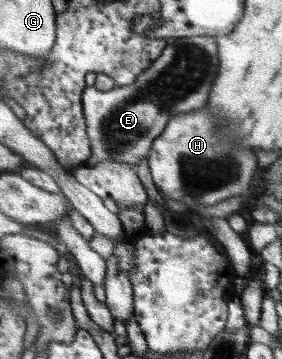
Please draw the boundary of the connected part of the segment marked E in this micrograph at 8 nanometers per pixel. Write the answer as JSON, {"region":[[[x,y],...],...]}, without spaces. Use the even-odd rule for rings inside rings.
{"region":[[[211,36],[176,39],[162,55],[135,79],[132,85],[103,91],[86,86],[82,94],[86,135],[93,155],[84,164],[89,168],[106,160],[137,165],[150,154],[153,142],[176,114],[195,112],[205,106],[209,88],[215,80],[217,40]]]}

